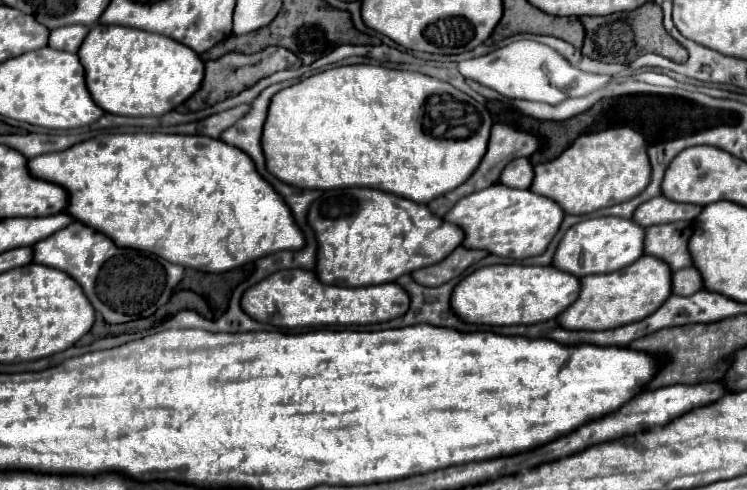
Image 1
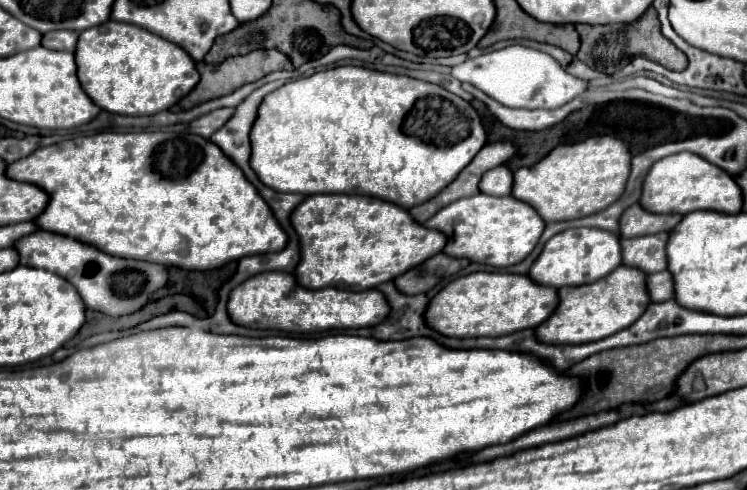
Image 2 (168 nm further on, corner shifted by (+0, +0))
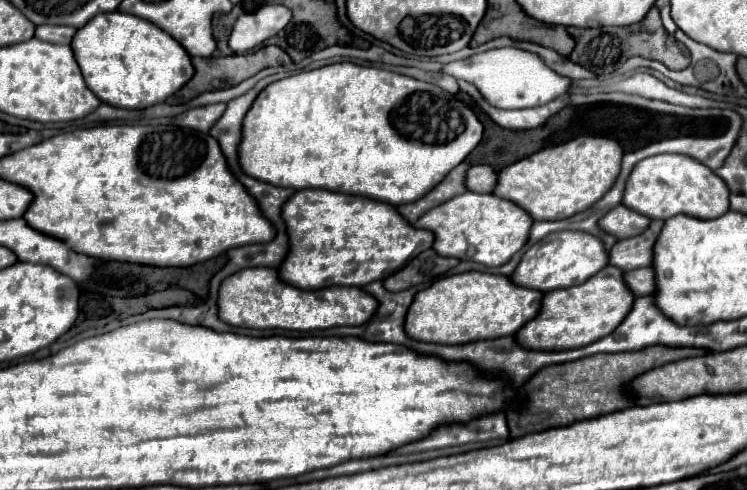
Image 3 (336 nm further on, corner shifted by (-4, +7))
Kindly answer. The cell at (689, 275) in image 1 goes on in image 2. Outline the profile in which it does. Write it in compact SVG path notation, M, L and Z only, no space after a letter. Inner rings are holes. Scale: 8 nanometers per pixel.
M670 271L648 275L648 293L651 302L663 302L674 299L674 279Z

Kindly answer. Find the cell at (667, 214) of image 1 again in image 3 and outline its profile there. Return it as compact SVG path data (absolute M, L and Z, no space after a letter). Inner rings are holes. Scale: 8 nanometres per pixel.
M622 204L612 208L612 212L606 214L604 218L600 218L600 230L616 236L618 240L642 234L648 228L648 224L650 224L650 220L646 216L632 212Z

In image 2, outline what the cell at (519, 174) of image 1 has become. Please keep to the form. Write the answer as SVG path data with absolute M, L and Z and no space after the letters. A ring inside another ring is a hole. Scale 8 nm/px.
M500 165L484 173L484 181L480 183L480 191L486 195L510 195L512 187L514 187L514 173L506 165Z

